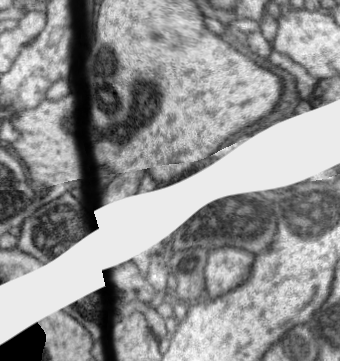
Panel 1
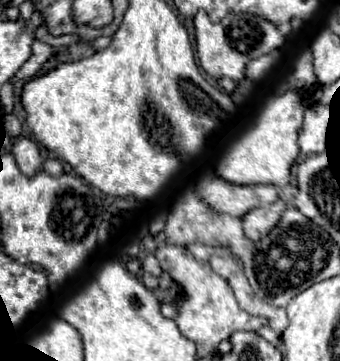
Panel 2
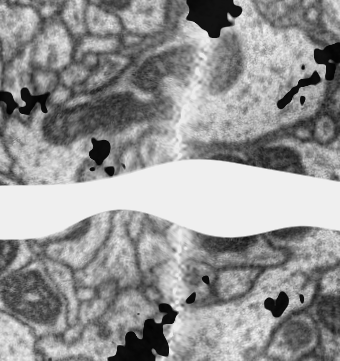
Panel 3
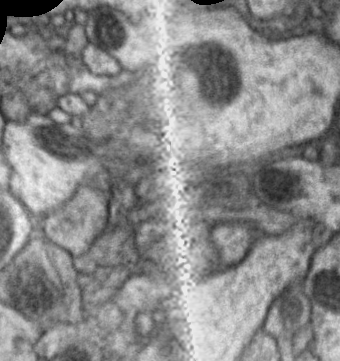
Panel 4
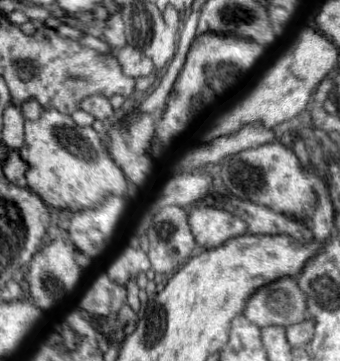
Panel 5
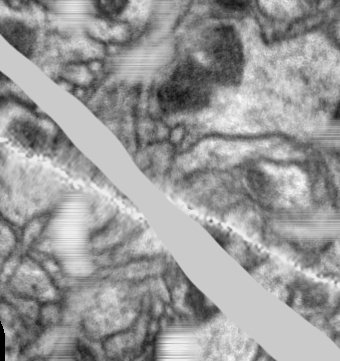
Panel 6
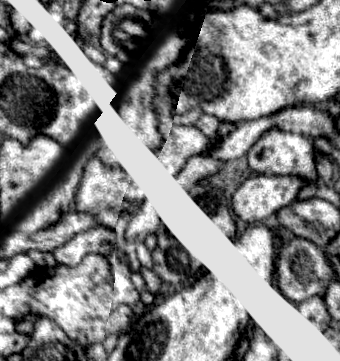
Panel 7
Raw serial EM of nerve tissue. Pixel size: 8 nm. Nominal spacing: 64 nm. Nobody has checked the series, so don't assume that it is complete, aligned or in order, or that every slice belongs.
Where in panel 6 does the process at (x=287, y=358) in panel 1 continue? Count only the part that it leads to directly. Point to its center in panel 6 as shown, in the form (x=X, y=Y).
(x=316, y=297)

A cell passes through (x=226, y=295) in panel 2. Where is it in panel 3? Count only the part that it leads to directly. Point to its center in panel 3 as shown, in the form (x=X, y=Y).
(x=106, y=344)

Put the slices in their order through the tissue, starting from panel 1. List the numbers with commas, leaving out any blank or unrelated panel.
1, 2, 3, 4, 5, 6, 7

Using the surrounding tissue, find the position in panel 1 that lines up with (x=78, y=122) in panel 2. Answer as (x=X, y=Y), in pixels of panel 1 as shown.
(x=221, y=105)

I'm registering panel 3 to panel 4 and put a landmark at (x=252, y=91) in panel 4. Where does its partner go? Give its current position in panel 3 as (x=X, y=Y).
(x=253, y=77)

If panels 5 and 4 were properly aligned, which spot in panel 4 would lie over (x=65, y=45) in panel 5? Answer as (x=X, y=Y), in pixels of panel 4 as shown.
(x=47, y=47)

